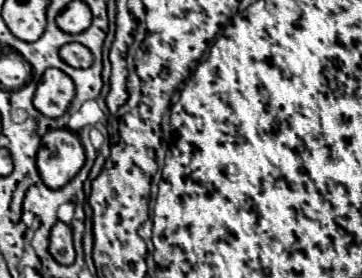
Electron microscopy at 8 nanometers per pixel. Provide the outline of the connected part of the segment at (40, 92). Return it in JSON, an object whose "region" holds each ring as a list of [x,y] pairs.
{"region":[[[48,69],[36,89],[34,107],[48,119],[58,119],[70,107],[74,99],[74,83],[60,69]]]}

